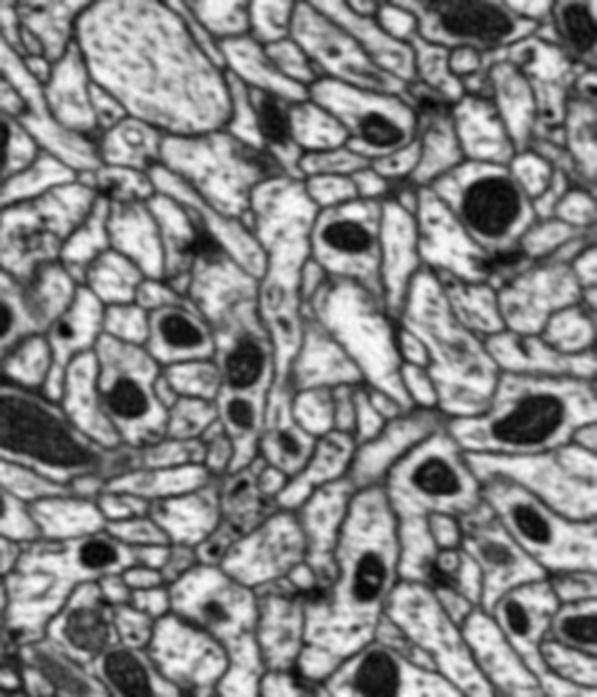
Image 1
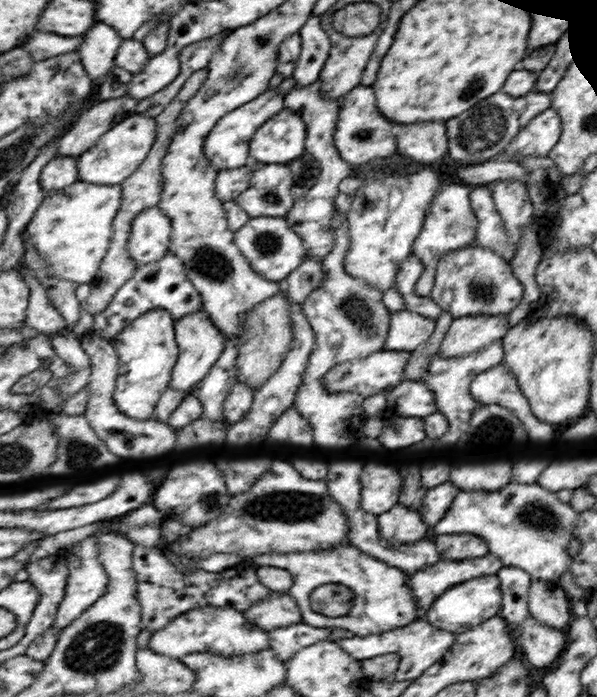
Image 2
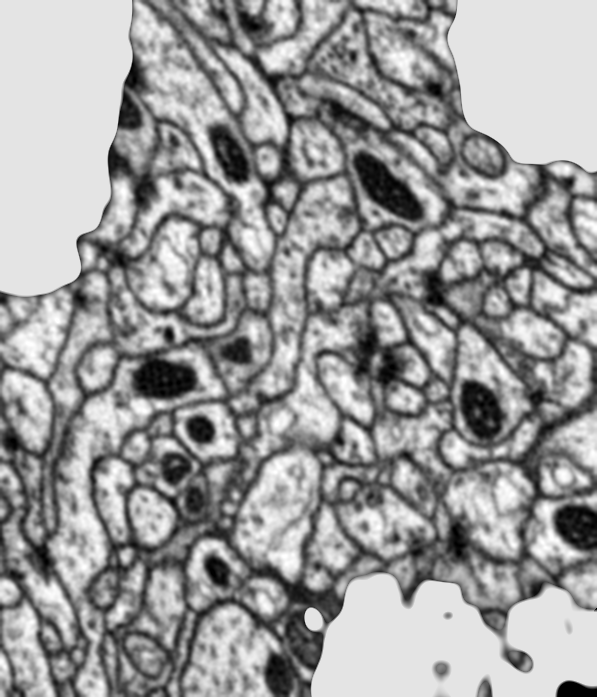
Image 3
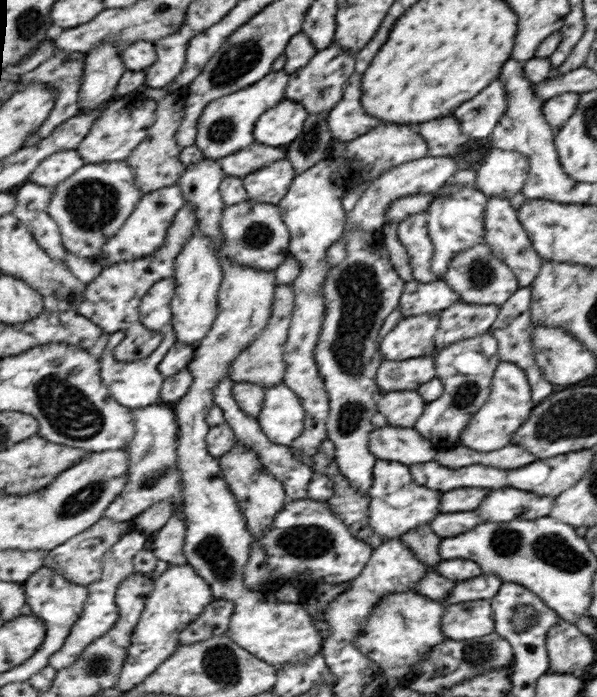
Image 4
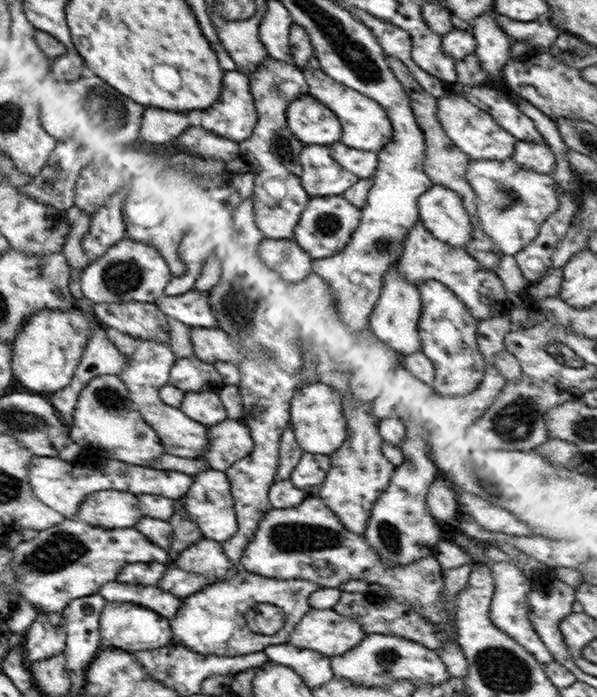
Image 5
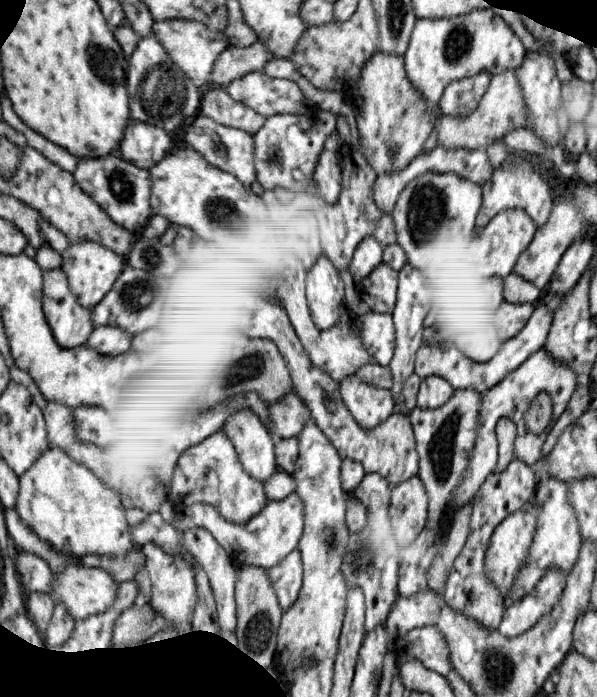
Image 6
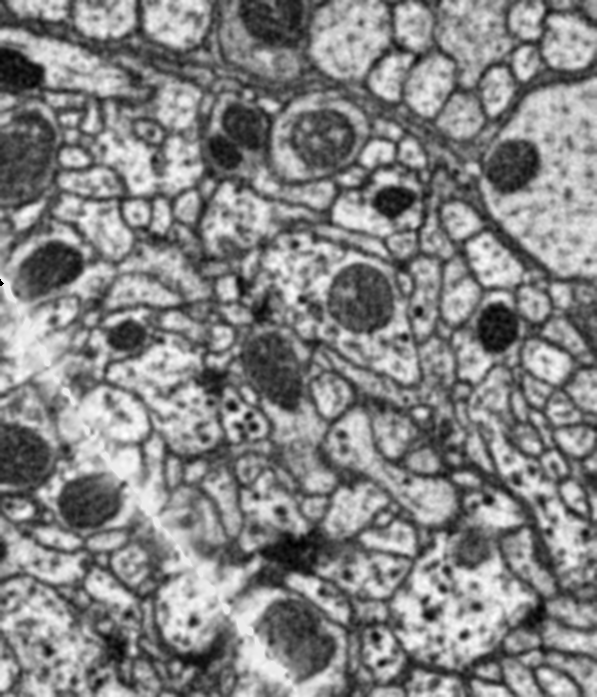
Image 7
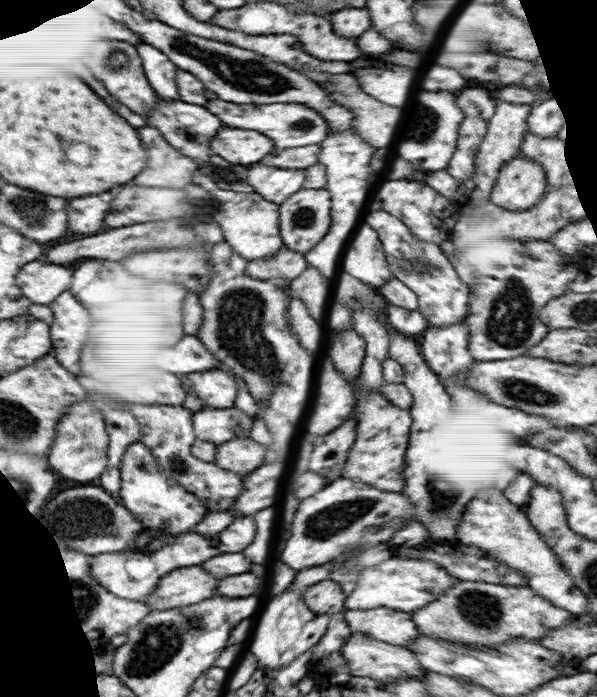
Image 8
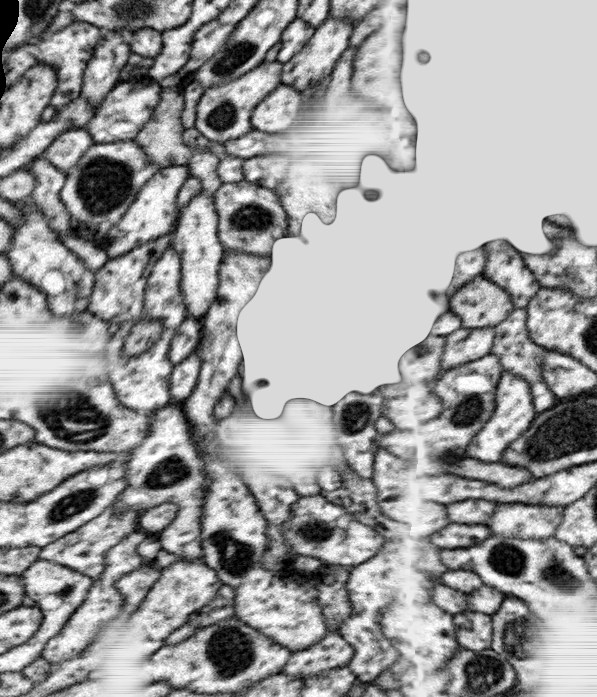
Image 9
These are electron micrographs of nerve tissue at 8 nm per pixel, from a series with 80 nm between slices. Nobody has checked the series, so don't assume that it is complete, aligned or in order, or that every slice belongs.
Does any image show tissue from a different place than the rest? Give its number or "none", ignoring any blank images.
7

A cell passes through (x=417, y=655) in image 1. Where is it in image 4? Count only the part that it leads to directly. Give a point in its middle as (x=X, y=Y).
(x=213, y=621)

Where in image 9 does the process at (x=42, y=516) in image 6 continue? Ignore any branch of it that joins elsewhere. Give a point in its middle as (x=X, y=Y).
(x=97, y=193)

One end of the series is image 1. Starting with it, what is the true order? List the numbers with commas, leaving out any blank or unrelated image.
1, 9, 4, 8, 5, 2, 3, 6

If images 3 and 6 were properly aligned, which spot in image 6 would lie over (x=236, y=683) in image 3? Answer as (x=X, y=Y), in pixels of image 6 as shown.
(x=65, y=87)

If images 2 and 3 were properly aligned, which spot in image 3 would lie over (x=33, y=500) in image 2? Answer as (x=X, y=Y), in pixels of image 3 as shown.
(x=193, y=51)

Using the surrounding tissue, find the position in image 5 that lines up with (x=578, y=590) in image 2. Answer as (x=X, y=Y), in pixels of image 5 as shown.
(x=22, y=616)

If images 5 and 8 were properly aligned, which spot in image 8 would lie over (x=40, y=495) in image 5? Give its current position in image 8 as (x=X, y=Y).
(x=119, y=593)

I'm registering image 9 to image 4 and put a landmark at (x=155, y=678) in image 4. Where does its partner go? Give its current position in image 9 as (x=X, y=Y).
(x=157, y=659)

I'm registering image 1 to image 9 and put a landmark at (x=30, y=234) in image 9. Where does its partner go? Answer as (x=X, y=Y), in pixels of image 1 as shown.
(x=563, y=259)

